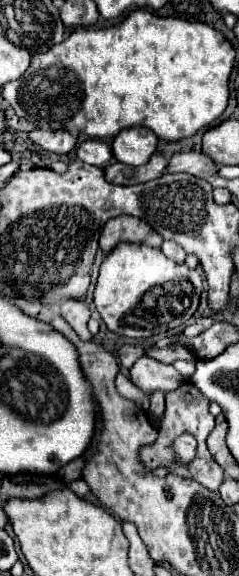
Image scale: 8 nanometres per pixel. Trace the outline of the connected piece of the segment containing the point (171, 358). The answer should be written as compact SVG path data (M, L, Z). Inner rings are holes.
M175 343L175 345L167 345L167 347L163 347L163 349L151 347L151 349L147 351L147 355L153 355L155 359L159 359L159 361L163 361L163 363L175 363L177 359L195 361L195 355L193 355L189 349L185 349L183 345L179 345L179 343Z

